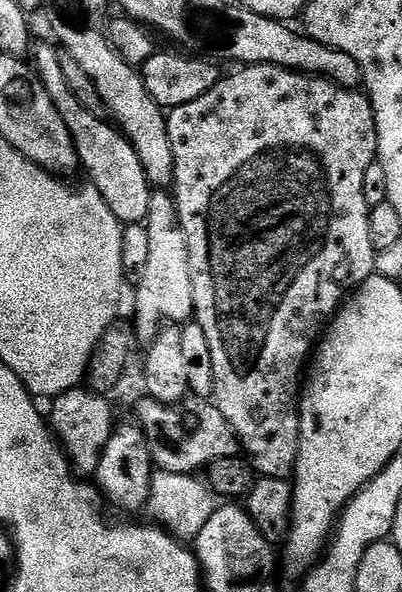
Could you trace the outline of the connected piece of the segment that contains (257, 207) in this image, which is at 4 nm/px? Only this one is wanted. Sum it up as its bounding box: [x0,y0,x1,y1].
[168,64,377,480]

